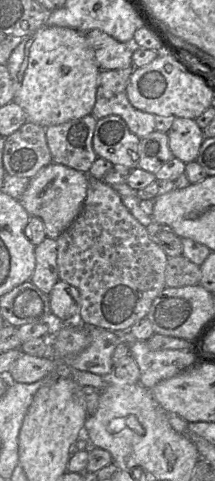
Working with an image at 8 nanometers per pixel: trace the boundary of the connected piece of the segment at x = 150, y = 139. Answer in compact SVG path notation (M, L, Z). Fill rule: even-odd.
M154 130L140 139L139 168L155 174L165 162L173 158L167 132Z

